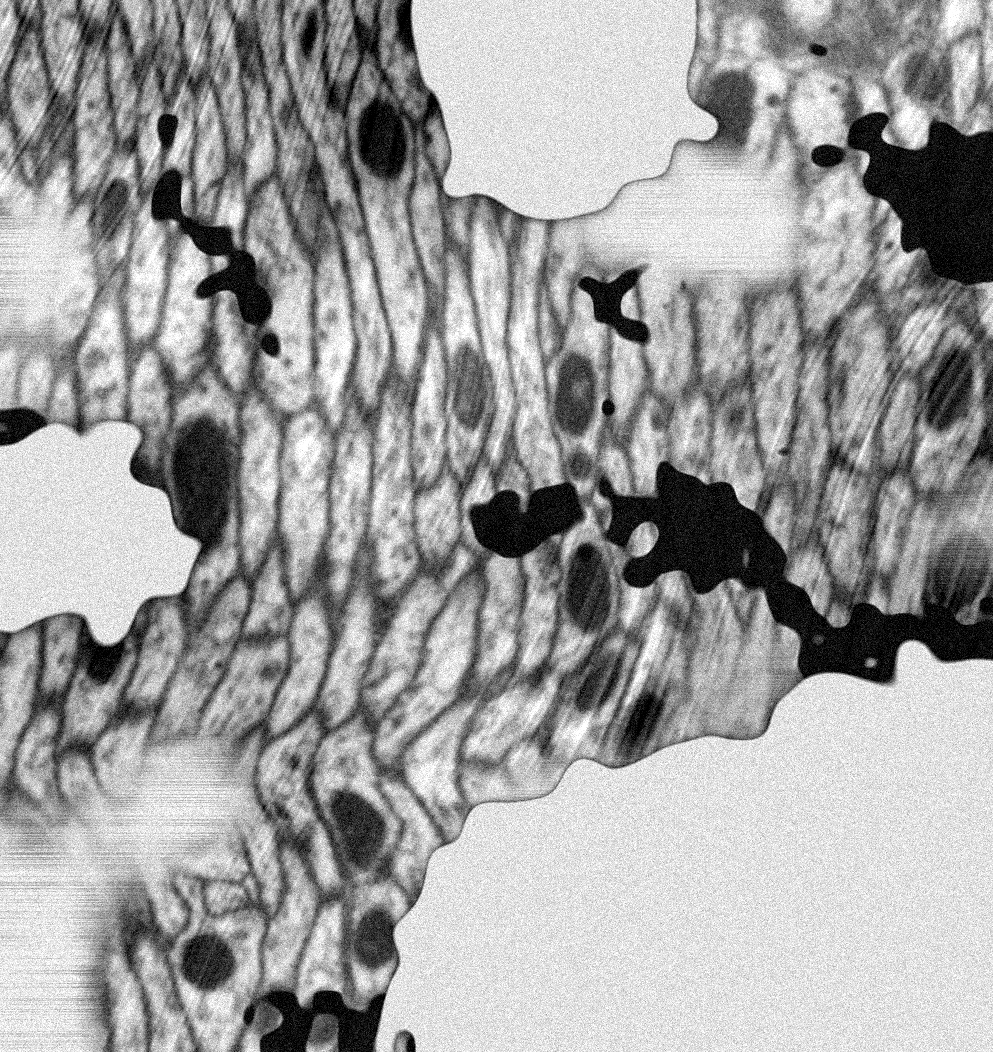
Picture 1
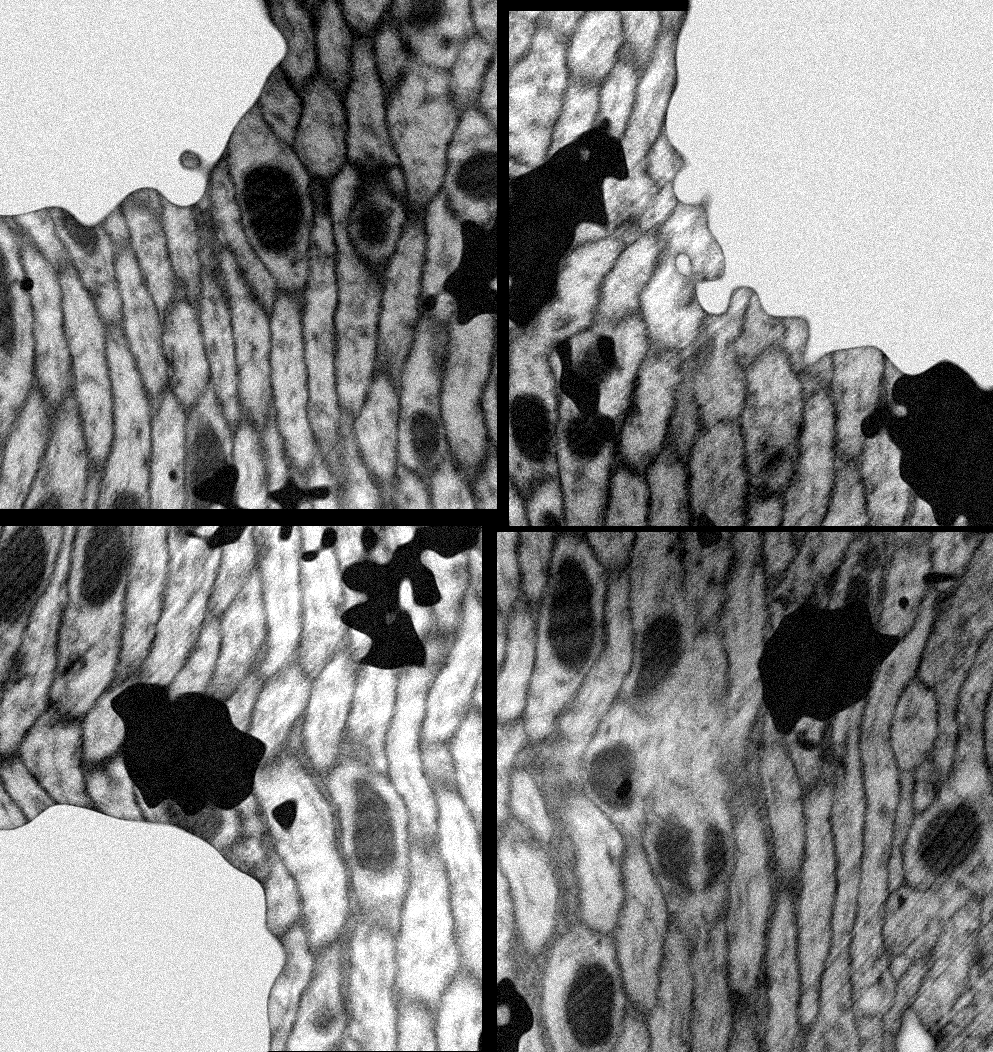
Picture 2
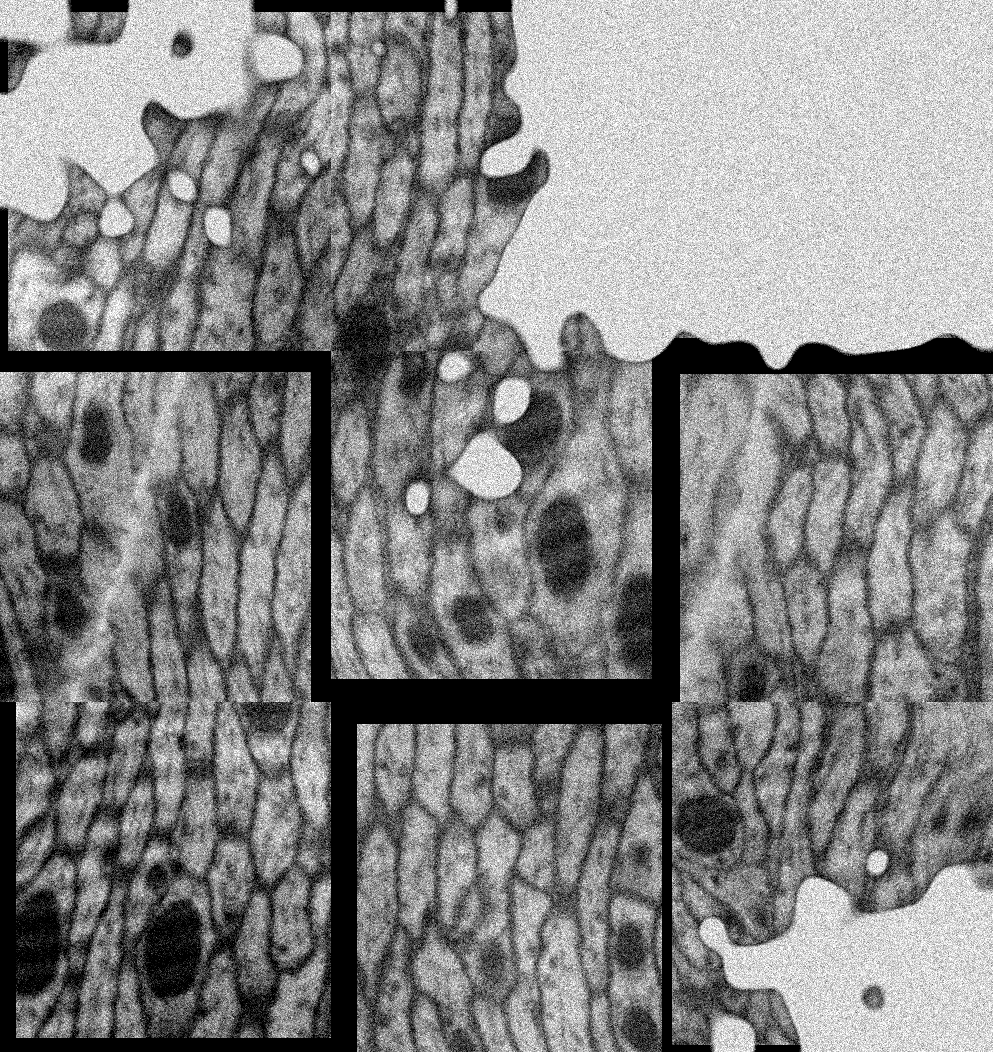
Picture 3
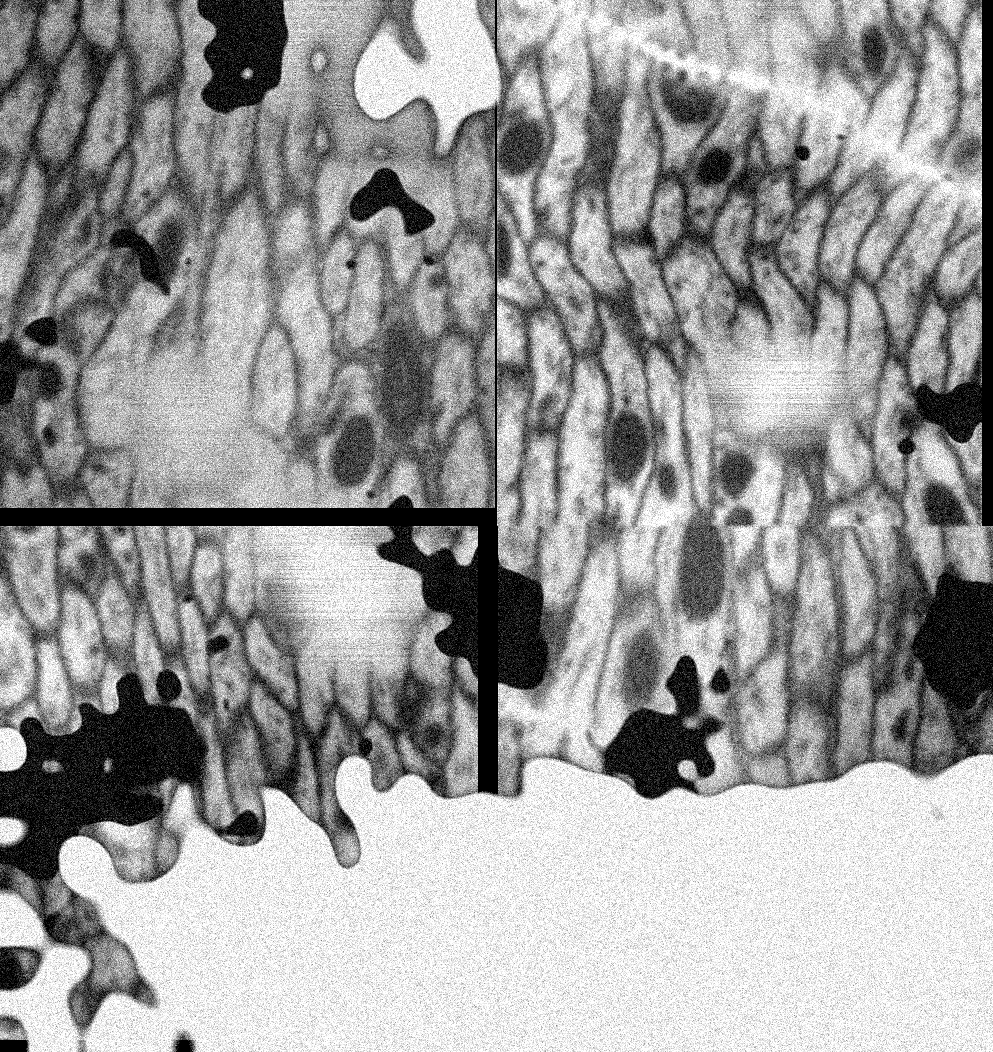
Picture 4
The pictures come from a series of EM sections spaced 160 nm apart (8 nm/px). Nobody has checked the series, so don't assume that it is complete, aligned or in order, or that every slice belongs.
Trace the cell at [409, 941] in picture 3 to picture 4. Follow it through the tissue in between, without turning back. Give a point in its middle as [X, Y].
[774, 207]

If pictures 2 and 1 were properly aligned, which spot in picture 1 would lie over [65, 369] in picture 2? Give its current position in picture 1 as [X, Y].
[29, 401]

